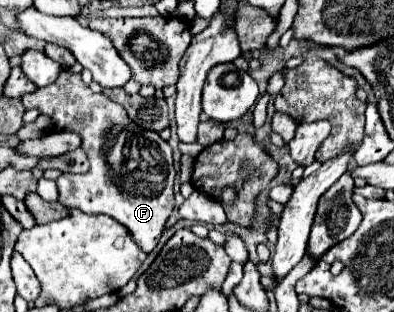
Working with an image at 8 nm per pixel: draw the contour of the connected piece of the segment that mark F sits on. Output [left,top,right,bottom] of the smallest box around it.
[21,69,175,255]

